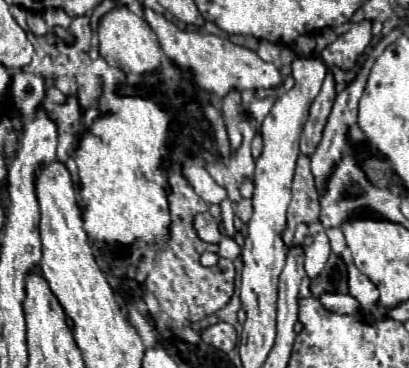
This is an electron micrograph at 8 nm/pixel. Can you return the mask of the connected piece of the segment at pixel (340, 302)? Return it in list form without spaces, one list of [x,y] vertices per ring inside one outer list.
[[[322,294],[318,302],[326,306],[326,310],[338,312],[338,314],[352,314],[358,308],[356,300],[346,294]]]

